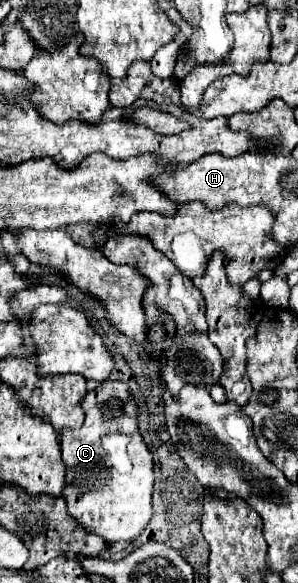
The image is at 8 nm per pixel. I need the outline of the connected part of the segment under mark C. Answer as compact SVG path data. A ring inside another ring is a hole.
M105 381L99 383L95 389L87 391L85 399L81 399L81 407L85 411L83 427L61 431L61 441L59 441L67 469L67 487L63 491L63 497L67 499L69 513L85 529L105 537L109 543L117 543L119 539L133 539L143 533L153 515L151 493L155 483L153 455L139 431L137 401L123 381Z

